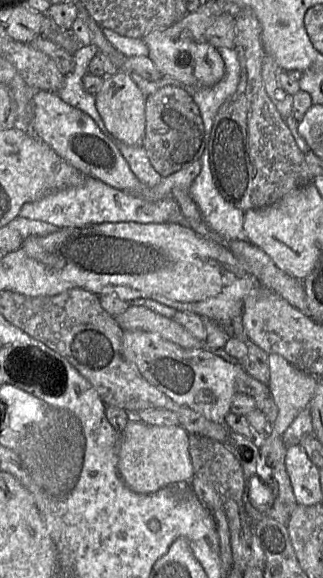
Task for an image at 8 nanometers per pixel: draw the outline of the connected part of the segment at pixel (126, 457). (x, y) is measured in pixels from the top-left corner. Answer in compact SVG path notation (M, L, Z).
M129 418L125 429L119 435L118 472L124 484L138 494L151 494L161 488L178 482L190 482L194 475L189 454L190 434L181 425L157 426Z

